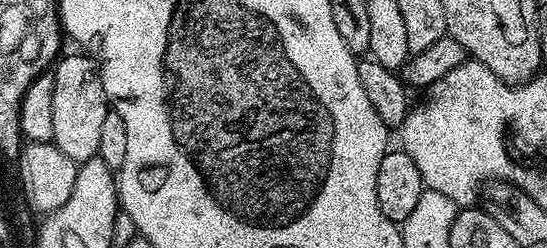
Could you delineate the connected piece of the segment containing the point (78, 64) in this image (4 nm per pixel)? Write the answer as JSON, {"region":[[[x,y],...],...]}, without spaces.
{"region":[[[66,54],[53,63],[52,141],[72,161],[79,164],[95,157],[100,148],[100,131],[108,109],[102,90],[99,67],[86,54]]]}

